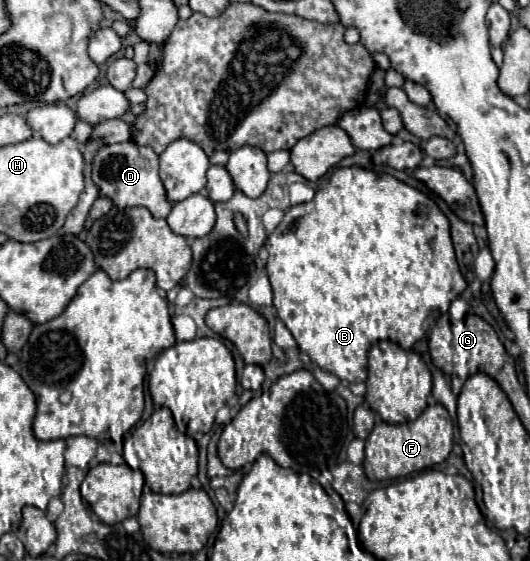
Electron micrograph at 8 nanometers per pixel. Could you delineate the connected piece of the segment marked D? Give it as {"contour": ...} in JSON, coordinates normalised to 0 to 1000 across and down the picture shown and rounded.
{"contour":[[[253,251],[192,258],[170,294],[174,323],[189,337],[189,351],[211,351],[211,365],[238,369],[275,369],[287,387],[313,387],[325,373],[325,362],[313,355],[309,330],[298,316],[298,276],[283,262],[264,262]]]}

